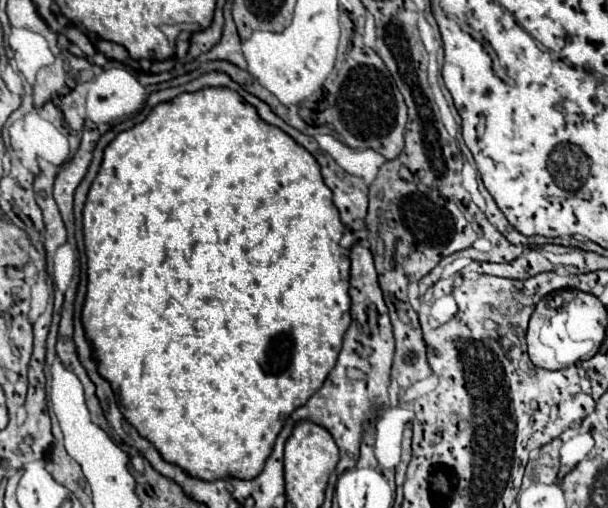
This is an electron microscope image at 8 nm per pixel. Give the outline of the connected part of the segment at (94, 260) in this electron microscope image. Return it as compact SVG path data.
M203 87L195 93L181 93L171 101L159 103L157 107L151 109L151 113L147 115L145 121L137 123L135 127L121 131L107 147L105 147L105 157L101 163L101 169L89 189L85 209L83 209L83 231L85 231L85 251L87 251L87 275L89 275L89 283L87 283L87 299L83 305L83 327L87 331L87 339L91 339L93 345L93 355L99 363L99 373L111 383L119 409L125 415L125 419L139 431L139 435L143 435L145 439L149 439L155 449L163 455L163 459L167 459L169 463L175 463L179 467L183 467L183 471L187 471L189 475L195 475L199 479L207 479L207 481L215 481L215 479L223 479L223 477L239 477L239 479L253 479L261 473L265 459L271 455L275 437L281 431L281 413L293 413L297 407L301 407L303 403L307 403L307 399L323 385L327 373L335 367L337 355L341 351L341 341L343 335L351 323L351 315L349 315L349 305L351 305L351 297L349 297L349 249L339 245L339 239L343 235L345 225L339 219L339 211L333 203L333 195L331 189L325 185L323 177L321 177L321 169L319 163L315 161L315 157L299 143L295 143L295 139L291 139L285 131L281 131L275 125L265 123L257 109L251 103L245 103L243 97L227 87Z

